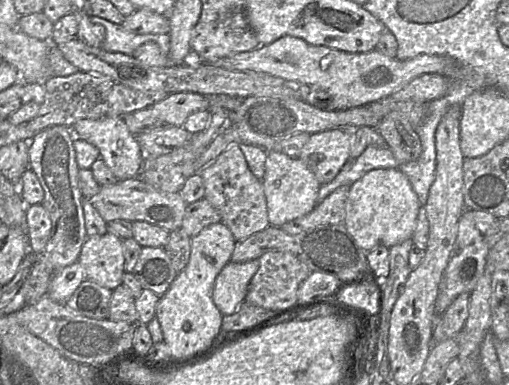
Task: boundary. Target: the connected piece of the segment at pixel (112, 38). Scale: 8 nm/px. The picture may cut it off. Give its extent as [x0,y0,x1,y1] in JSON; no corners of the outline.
[90,16,169,56]

